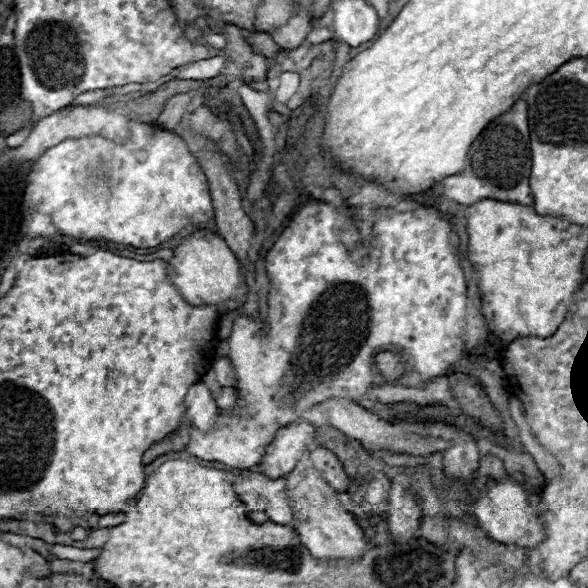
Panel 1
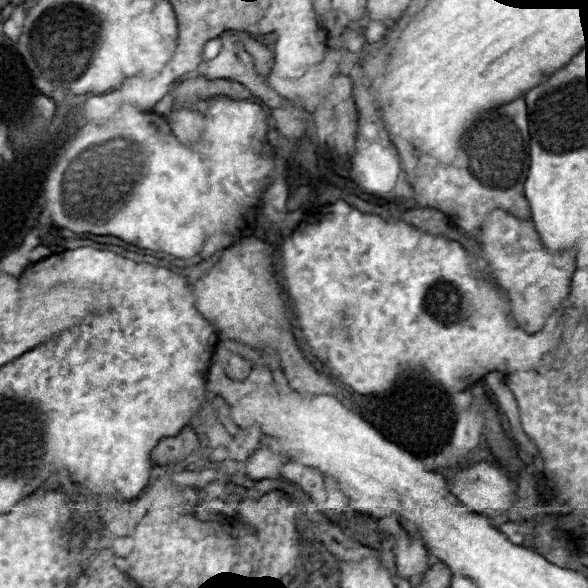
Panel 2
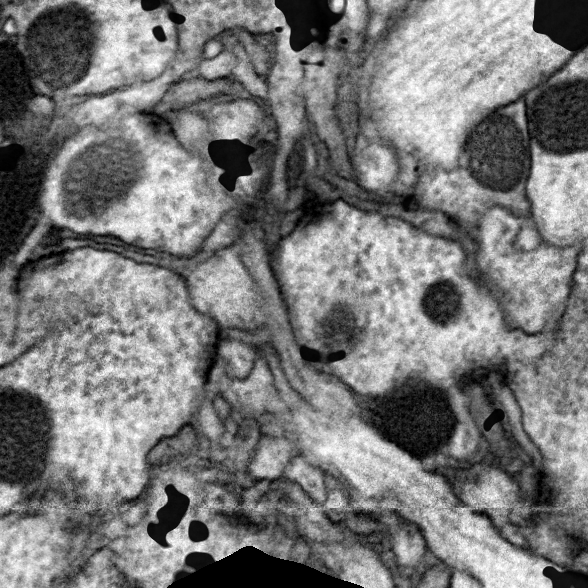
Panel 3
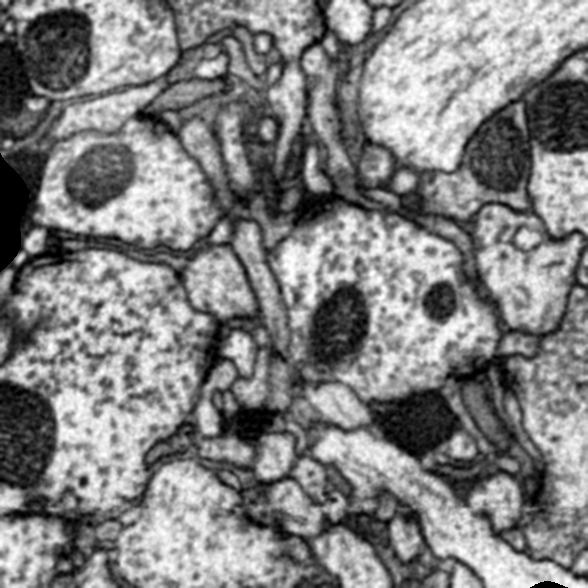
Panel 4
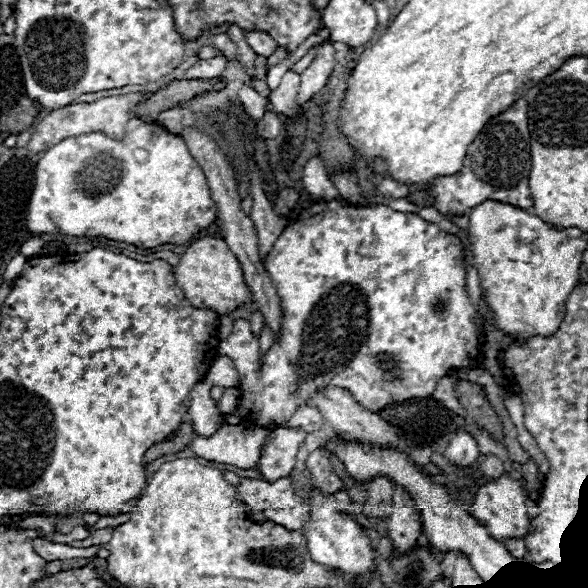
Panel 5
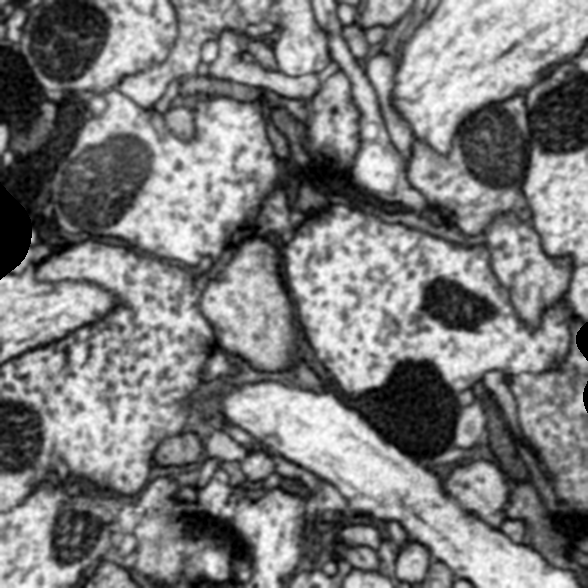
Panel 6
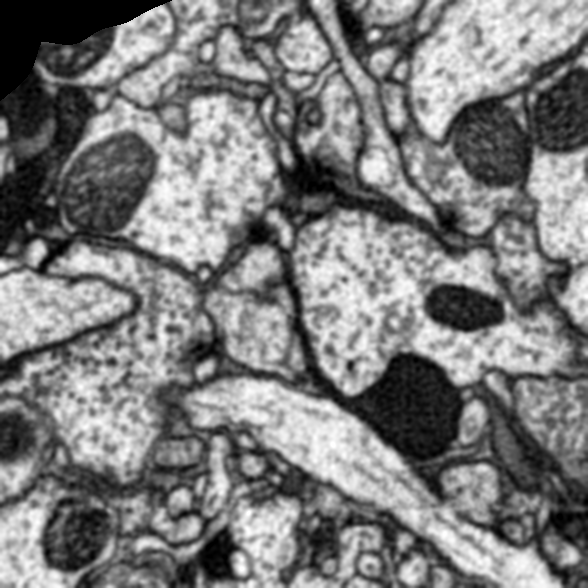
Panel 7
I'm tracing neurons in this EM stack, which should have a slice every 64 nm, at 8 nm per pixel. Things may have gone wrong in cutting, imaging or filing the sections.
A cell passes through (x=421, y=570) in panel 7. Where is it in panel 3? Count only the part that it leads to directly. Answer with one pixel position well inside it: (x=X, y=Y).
(x=409, y=545)

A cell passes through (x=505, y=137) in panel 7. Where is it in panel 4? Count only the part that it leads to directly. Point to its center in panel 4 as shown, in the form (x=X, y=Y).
(x=496, y=167)

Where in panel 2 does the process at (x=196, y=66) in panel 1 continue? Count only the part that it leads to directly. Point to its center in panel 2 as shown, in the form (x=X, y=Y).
(x=226, y=64)

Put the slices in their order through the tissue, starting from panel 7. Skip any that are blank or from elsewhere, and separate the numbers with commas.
7, 6, 2, 3, 4, 5, 1

